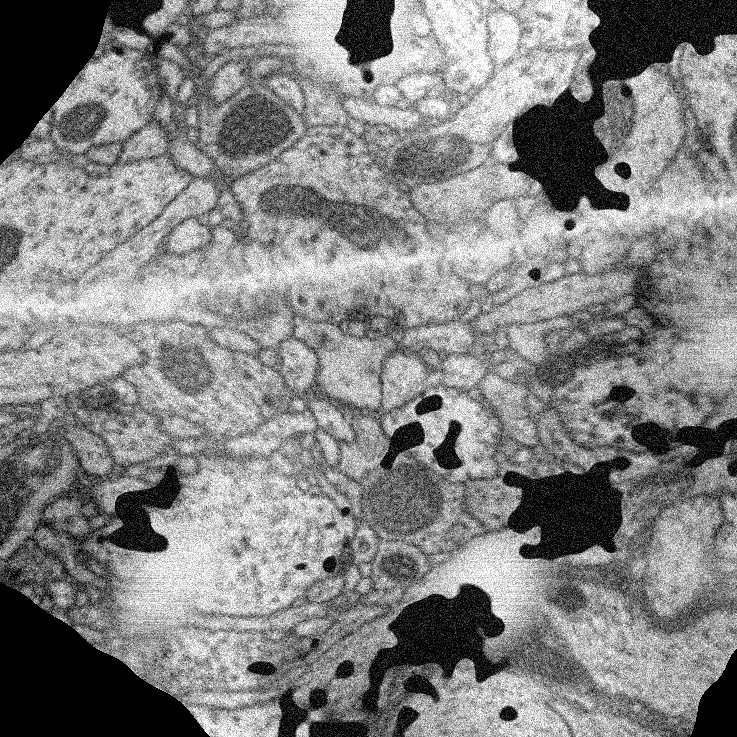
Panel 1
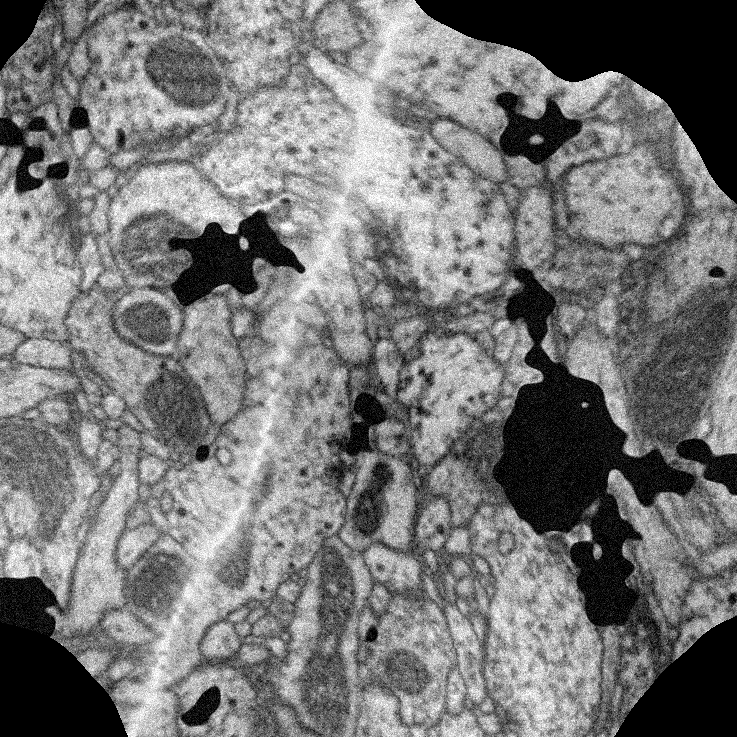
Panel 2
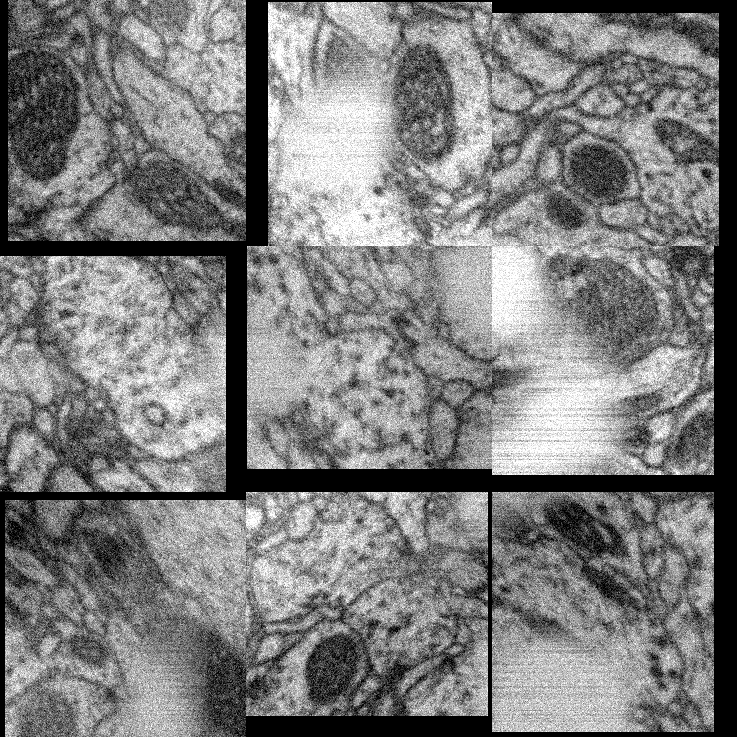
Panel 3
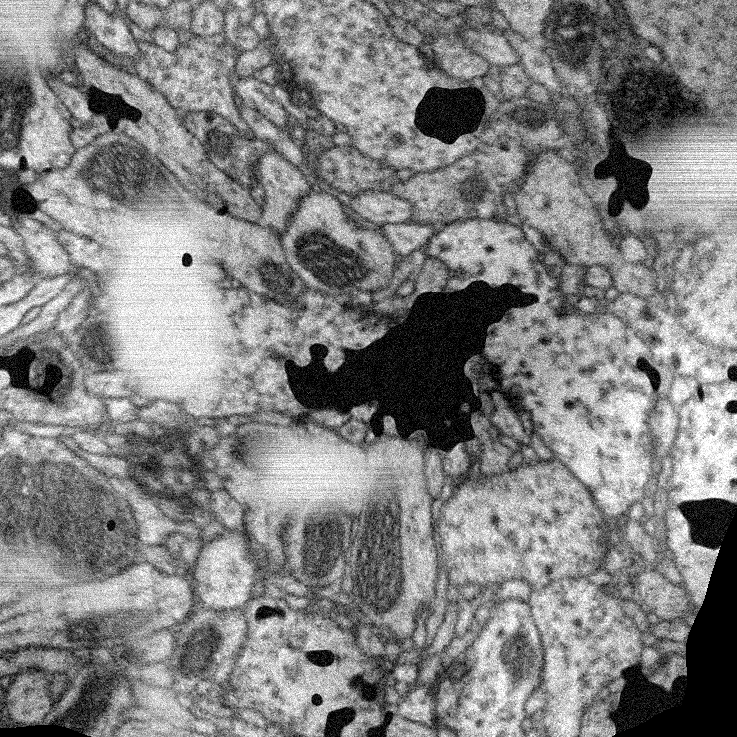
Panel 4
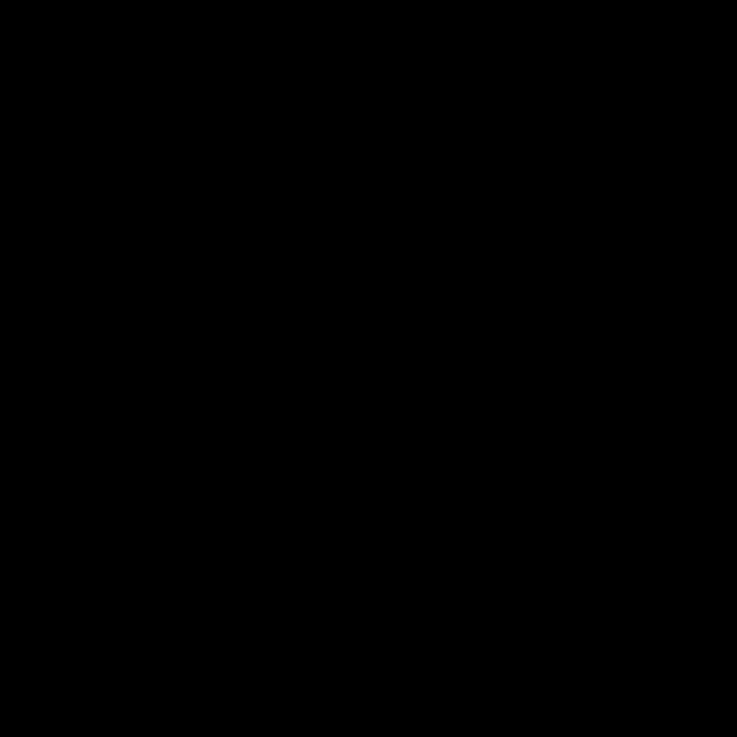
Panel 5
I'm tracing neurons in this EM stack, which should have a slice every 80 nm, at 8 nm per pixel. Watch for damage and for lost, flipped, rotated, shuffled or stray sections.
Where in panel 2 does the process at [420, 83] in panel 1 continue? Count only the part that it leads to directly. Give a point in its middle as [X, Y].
[89, 435]

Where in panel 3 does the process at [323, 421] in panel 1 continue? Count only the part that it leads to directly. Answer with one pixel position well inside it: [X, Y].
[113, 477]

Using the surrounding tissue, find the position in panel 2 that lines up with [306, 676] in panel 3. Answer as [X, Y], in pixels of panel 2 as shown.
[174, 95]

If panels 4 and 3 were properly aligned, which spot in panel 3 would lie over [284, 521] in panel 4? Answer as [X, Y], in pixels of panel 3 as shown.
[298, 48]

